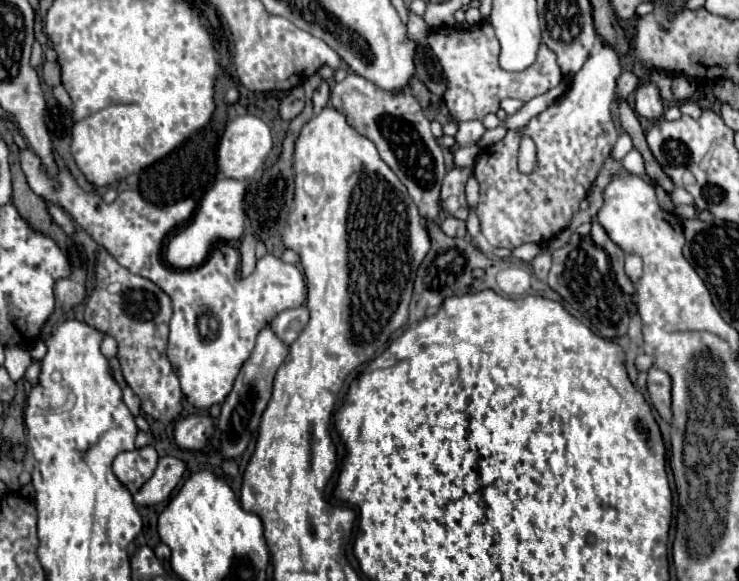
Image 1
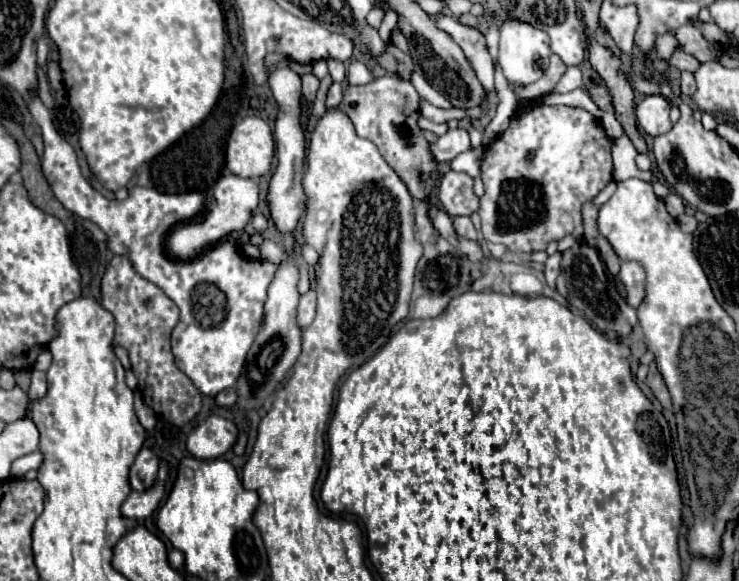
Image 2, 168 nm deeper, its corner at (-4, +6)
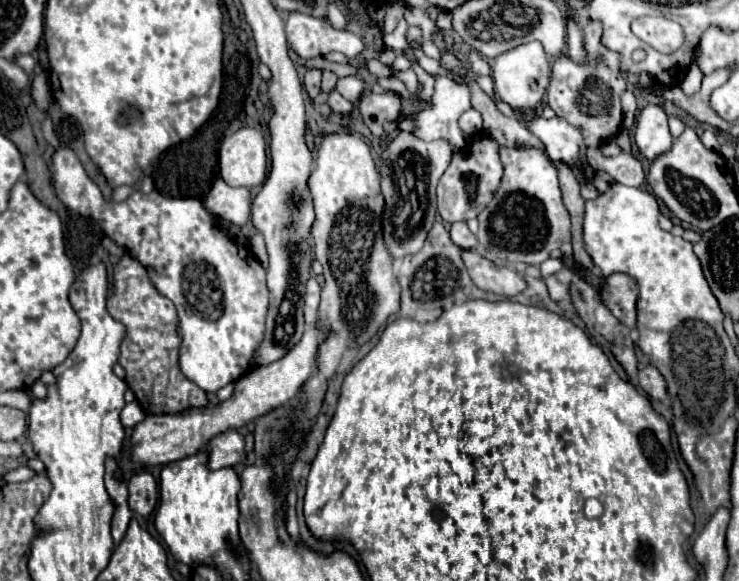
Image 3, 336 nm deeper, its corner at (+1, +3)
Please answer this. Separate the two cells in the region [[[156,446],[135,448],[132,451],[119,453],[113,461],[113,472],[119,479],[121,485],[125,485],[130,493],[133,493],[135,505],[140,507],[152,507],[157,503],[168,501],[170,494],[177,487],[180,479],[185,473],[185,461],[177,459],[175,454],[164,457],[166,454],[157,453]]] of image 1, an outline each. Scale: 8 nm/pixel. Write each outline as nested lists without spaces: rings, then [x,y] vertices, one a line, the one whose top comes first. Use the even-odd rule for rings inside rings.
[[[148,445],[125,451],[113,461],[113,472],[130,493],[136,494],[146,481],[151,480],[160,458],[156,448]]]
[[[175,454],[171,457],[164,457],[165,455],[160,455],[151,480],[146,481],[142,488],[133,494],[135,505],[152,507],[171,498],[170,494],[177,487],[187,468],[185,461],[177,459]]]

